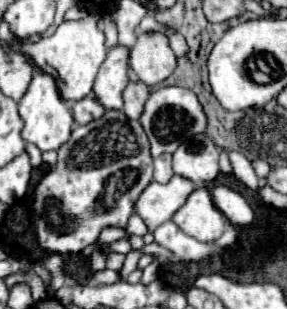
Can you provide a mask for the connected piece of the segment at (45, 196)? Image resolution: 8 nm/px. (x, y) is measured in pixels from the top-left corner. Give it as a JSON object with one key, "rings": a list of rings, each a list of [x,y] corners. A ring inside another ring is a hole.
{"rings":[[[106,111],[102,119],[96,119],[88,125],[78,127],[76,131],[72,131],[72,139],[68,143],[64,143],[64,147],[58,151],[58,163],[56,167],[38,183],[36,191],[34,191],[34,223],[36,223],[36,233],[38,233],[38,241],[42,245],[42,249],[52,251],[52,253],[78,253],[82,251],[86,245],[96,243],[100,231],[108,225],[118,225],[118,227],[126,227],[126,221],[130,217],[130,213],[134,211],[134,201],[140,197],[140,193],[150,185],[152,181],[152,155],[150,155],[150,145],[148,145],[148,137],[142,129],[142,125],[138,121],[128,119],[122,111]]]}

